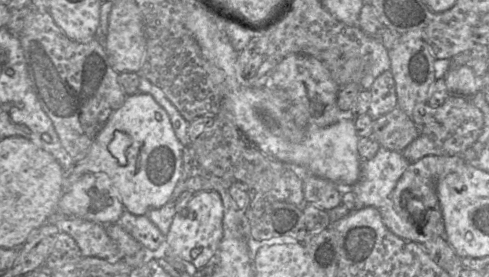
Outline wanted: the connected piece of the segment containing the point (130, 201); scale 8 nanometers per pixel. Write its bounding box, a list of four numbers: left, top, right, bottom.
[67,94,182,216]

